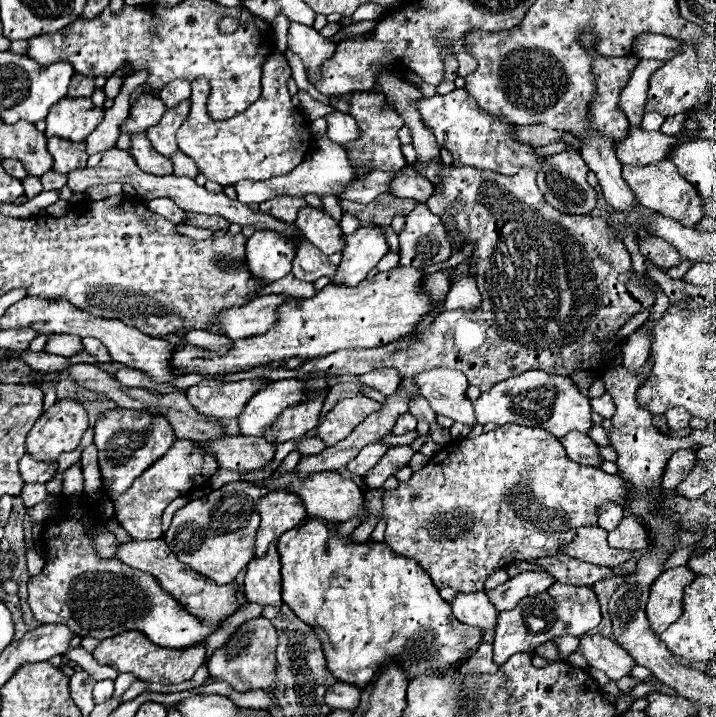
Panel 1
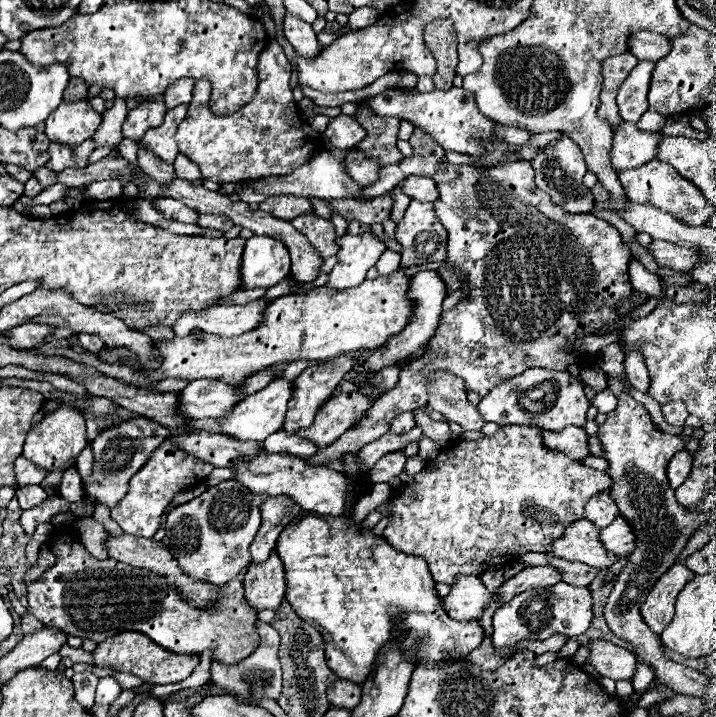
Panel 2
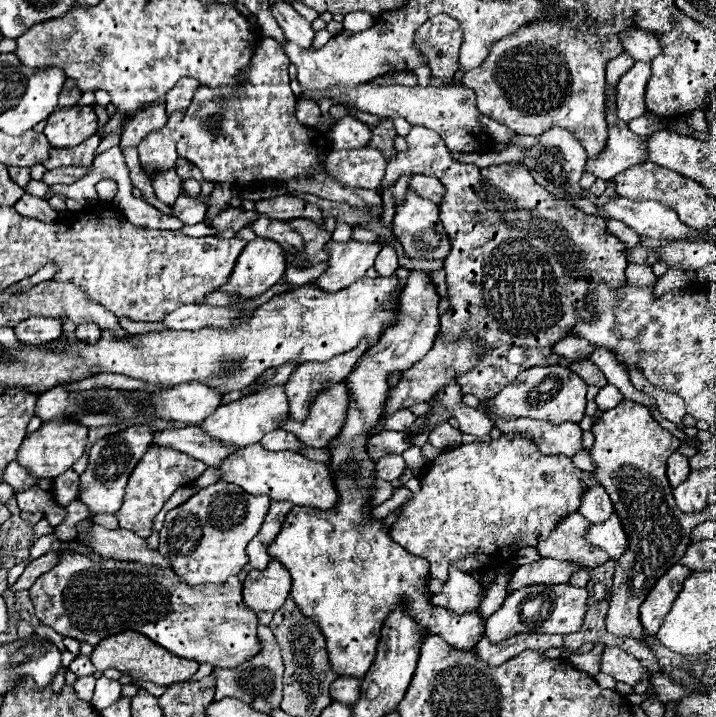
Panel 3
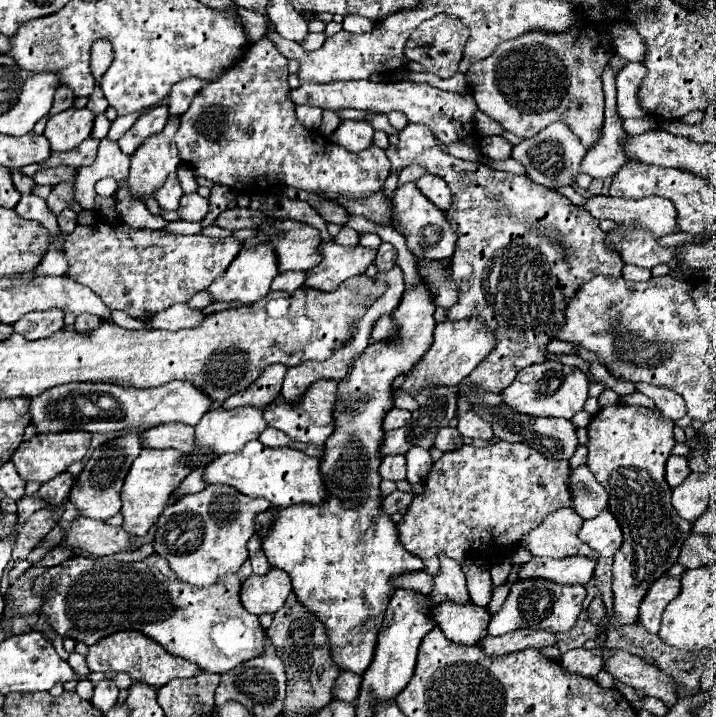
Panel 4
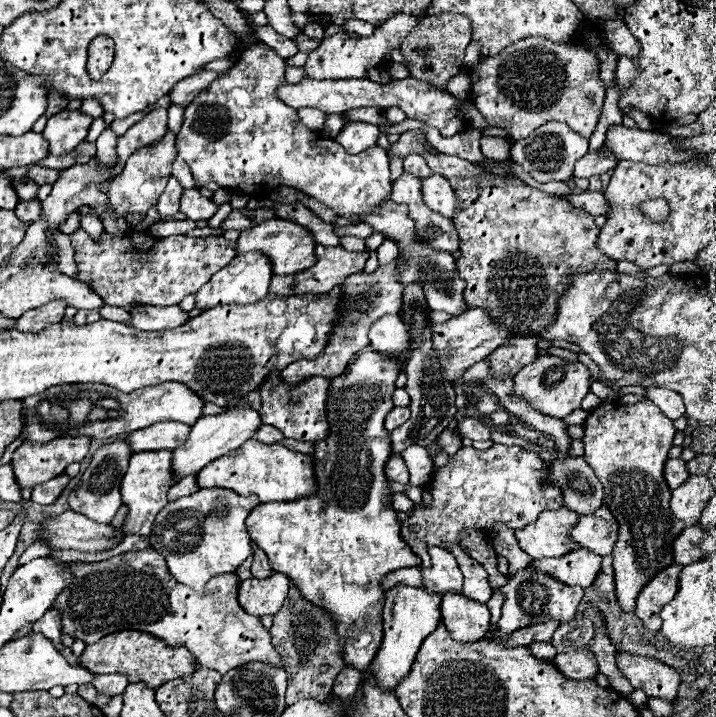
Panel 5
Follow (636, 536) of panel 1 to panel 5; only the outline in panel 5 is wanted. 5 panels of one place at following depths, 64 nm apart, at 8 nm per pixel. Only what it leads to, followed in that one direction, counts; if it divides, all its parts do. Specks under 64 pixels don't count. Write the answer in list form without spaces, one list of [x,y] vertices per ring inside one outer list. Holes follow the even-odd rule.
[[[602,506],[594,514],[580,516],[570,536],[578,544],[584,544],[584,548],[590,548],[600,556],[610,556],[614,550],[614,542],[618,540],[618,524],[612,512],[606,506]]]

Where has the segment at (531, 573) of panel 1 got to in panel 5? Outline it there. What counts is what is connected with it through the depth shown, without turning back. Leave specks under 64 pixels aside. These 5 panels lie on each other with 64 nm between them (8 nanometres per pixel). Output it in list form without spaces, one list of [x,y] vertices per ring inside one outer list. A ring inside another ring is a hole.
[[[578,550],[578,552],[568,552],[566,556],[556,560],[532,560],[530,568],[546,572],[548,576],[568,586],[588,588],[598,576],[600,556],[590,550]]]

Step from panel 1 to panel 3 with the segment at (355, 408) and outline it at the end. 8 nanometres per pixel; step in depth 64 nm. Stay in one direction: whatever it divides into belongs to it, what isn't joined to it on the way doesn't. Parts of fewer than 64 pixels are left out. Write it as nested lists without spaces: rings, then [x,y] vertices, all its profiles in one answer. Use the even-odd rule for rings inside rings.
[[[344,382],[334,384],[332,388],[320,392],[310,408],[310,416],[304,422],[292,422],[288,416],[282,422],[282,430],[292,432],[298,440],[306,442],[312,448],[326,448],[334,440],[348,412],[348,392]]]

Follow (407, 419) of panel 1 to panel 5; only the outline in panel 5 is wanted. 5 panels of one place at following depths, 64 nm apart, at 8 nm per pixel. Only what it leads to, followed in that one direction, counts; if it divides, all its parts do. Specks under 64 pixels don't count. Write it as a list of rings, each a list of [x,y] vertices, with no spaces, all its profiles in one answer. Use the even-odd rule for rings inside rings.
[[[392,408],[392,412],[386,416],[386,422],[384,422],[384,426],[386,426],[386,430],[394,430],[394,428],[398,428],[398,426],[402,426],[406,420],[410,418],[410,410],[408,408]]]

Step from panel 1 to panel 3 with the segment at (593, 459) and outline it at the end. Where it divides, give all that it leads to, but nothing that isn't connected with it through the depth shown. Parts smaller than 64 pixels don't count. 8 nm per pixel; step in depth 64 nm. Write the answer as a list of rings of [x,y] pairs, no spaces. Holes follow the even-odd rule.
[[[518,418],[510,422],[496,420],[494,424],[502,434],[526,432],[532,436],[534,444],[538,444],[538,450],[542,450],[542,454],[564,454],[574,458],[582,450],[582,428],[574,422],[550,424],[546,420]]]

